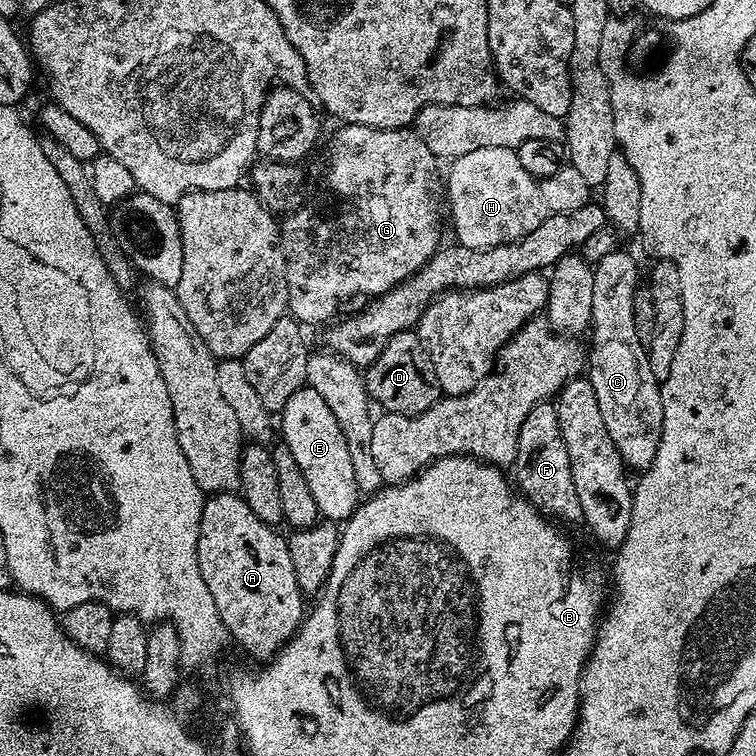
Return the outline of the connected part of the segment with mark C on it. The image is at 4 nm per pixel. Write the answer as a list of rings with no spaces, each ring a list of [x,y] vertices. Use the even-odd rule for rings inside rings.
[[[617,250],[606,254],[606,258],[595,264],[592,273],[594,274],[594,306],[590,325],[592,348],[590,344],[586,352],[586,379],[594,386],[594,395],[598,398],[598,410],[602,410],[602,422],[606,422],[606,431],[610,433],[610,438],[614,438],[614,446],[618,446],[625,465],[629,469],[643,470],[651,466],[654,456],[658,454],[658,444],[664,426],[664,407],[660,393],[661,381],[654,378],[648,348],[638,338],[638,330],[634,330],[634,298],[642,280],[642,272],[640,276],[640,268],[630,253]]]

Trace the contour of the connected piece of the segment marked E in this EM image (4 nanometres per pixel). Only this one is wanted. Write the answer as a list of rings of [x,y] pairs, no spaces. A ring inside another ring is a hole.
[[[305,386],[290,394],[290,402],[278,414],[278,432],[284,435],[282,443],[290,446],[294,462],[302,469],[321,517],[328,522],[348,521],[362,502],[362,494],[358,482],[354,482],[354,466],[350,463],[350,450],[346,450],[346,438],[338,430],[338,418],[330,414],[330,406],[326,406],[318,390]]]

